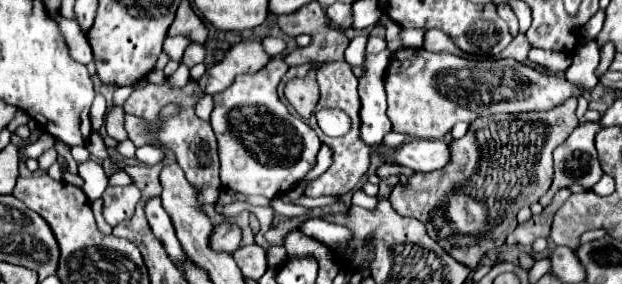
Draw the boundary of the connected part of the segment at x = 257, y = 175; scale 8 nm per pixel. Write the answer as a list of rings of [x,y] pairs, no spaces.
[[[277,56],[263,72],[237,76],[235,84],[213,96],[215,108],[211,112],[211,128],[219,142],[223,188],[231,188],[245,196],[275,198],[301,182],[315,166],[319,152],[315,130],[301,118],[295,118],[277,96],[277,84],[287,68],[285,60]]]

